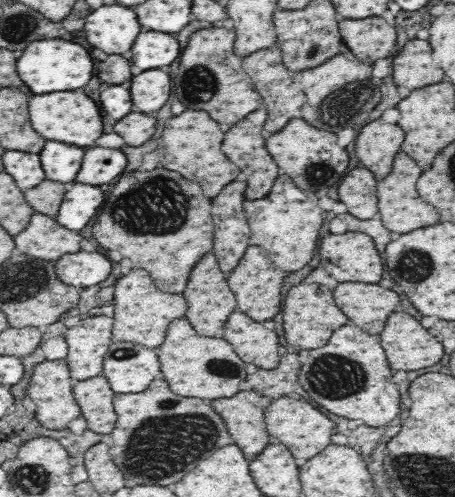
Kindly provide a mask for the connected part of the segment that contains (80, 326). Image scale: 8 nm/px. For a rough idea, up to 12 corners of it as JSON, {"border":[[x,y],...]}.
{"border":[[111,316],[80,319],[64,334],[71,378],[102,372]]}

